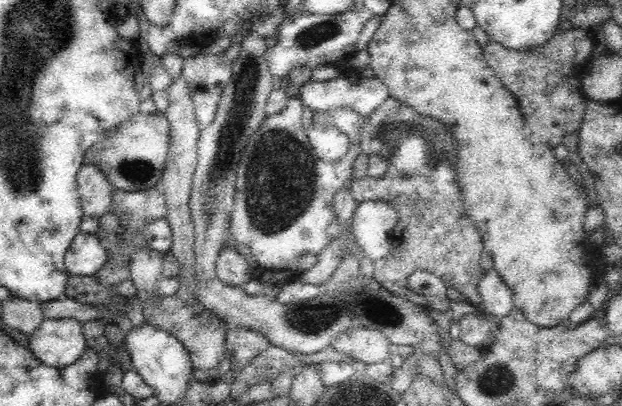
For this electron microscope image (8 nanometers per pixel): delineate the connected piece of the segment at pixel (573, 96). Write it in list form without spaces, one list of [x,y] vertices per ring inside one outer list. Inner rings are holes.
[[[573,27],[566,31],[558,29],[548,43],[527,51],[512,51],[491,41],[483,47],[487,66],[517,99],[532,133],[532,143],[545,144],[554,149],[562,142],[566,132],[580,128],[588,102],[584,99],[580,78],[586,68],[584,63],[590,60],[596,42],[592,31]]]

